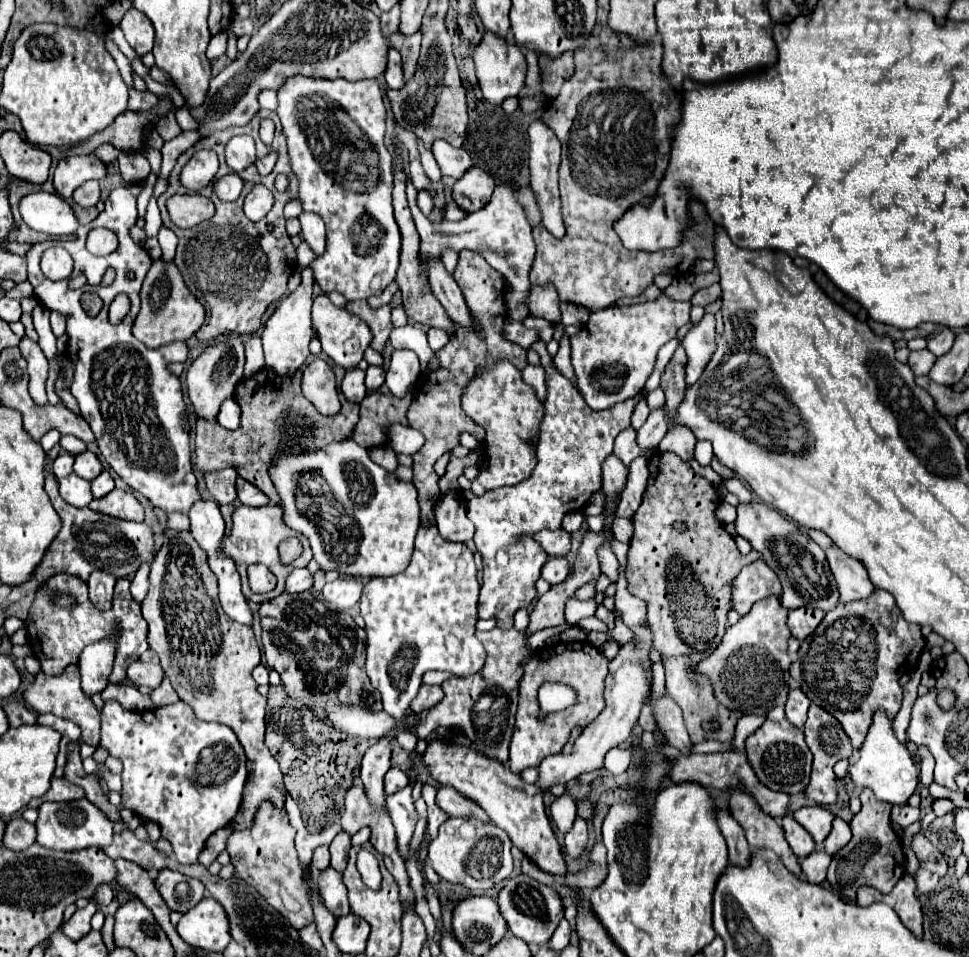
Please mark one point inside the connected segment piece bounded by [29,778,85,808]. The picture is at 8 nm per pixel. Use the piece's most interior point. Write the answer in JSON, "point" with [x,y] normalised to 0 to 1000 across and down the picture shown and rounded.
{"point":[63,825]}

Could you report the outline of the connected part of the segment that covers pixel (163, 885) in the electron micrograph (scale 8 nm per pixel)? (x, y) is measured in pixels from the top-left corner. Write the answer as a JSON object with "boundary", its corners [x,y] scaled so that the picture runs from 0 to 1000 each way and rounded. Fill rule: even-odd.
{"boundary":[[[166,909],[164,915],[160,917],[160,928],[166,934],[166,938],[172,943],[172,947],[179,953],[187,953],[187,955],[191,955],[201,945],[205,945],[212,932],[205,920],[179,909]]]}

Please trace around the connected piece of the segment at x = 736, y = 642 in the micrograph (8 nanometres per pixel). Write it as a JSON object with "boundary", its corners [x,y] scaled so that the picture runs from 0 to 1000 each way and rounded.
{"boundary":[[[792,623],[777,631],[775,639],[769,642],[759,654],[752,654],[744,675],[717,700],[721,704],[730,704],[738,715],[738,727],[752,742],[765,742],[767,746],[792,746],[798,738],[806,738],[814,725],[814,696],[816,688],[812,683],[812,669],[816,665],[812,654],[812,635],[806,633],[804,623]]]}

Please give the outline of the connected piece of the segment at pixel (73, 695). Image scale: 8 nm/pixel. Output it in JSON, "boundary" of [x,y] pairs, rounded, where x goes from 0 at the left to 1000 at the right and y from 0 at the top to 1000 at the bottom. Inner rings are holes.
{"boundary":[[[71,696],[65,704],[61,706],[49,706],[44,702],[40,702],[36,706],[36,713],[28,719],[26,723],[26,734],[40,746],[57,746],[63,748],[67,752],[79,754],[79,759],[84,759],[84,775],[90,775],[94,780],[102,777],[102,744],[98,740],[98,736],[94,734],[92,727],[86,725],[84,721],[84,713],[82,713],[82,698],[79,696]]]}

